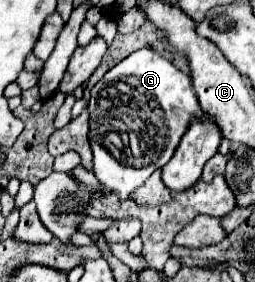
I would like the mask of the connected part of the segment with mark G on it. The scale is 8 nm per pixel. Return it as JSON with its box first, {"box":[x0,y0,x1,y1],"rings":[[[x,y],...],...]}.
{"box":[88,47,202,199],"rings":[[[150,47],[134,51],[132,55],[122,59],[92,87],[88,111],[90,145],[94,153],[92,173],[104,189],[116,191],[120,199],[128,199],[128,195],[136,187],[140,187],[156,169],[162,169],[172,159],[184,131],[190,127],[192,117],[202,117],[202,109],[192,89],[190,75],[176,69],[168,59],[164,59]]]}

